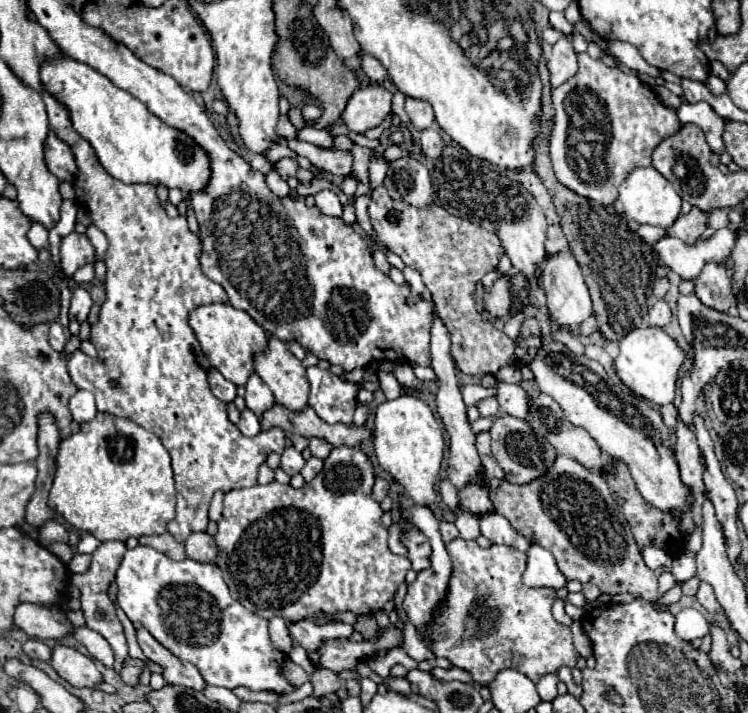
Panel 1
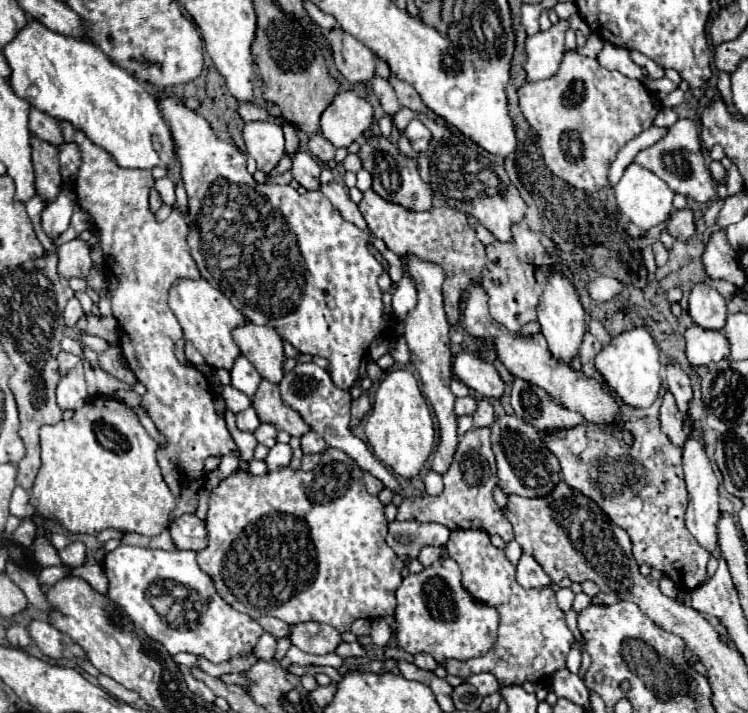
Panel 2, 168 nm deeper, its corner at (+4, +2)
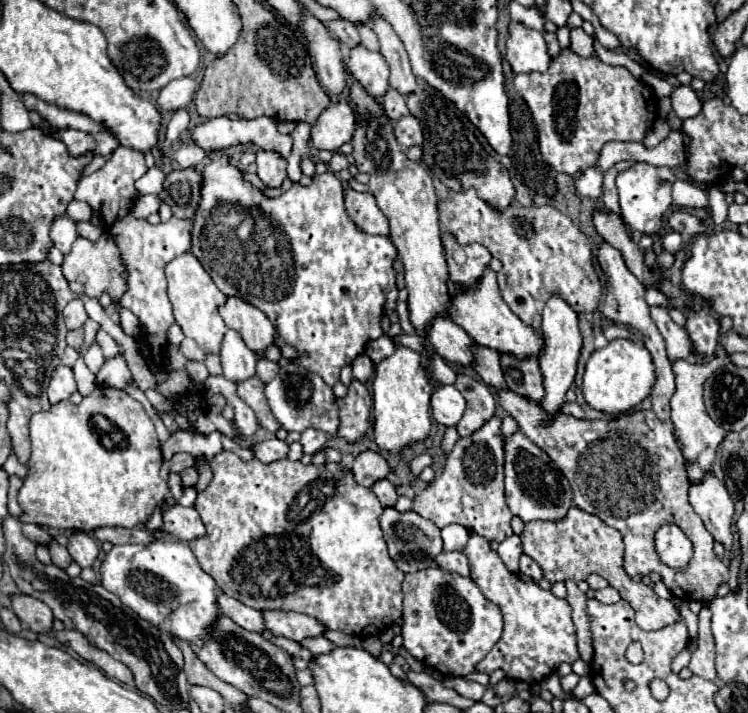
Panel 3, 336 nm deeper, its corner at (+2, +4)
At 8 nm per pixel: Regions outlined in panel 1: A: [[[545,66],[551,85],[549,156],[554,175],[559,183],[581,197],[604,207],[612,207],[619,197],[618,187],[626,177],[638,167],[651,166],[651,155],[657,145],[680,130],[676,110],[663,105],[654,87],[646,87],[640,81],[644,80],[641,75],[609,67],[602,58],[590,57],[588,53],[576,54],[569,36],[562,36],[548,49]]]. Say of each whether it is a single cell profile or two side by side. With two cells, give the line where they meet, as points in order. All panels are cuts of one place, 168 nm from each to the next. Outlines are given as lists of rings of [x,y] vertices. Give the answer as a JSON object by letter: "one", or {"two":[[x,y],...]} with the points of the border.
{"A":{"two":[[577,54],[576,72],[568,80],[551,88]]}}

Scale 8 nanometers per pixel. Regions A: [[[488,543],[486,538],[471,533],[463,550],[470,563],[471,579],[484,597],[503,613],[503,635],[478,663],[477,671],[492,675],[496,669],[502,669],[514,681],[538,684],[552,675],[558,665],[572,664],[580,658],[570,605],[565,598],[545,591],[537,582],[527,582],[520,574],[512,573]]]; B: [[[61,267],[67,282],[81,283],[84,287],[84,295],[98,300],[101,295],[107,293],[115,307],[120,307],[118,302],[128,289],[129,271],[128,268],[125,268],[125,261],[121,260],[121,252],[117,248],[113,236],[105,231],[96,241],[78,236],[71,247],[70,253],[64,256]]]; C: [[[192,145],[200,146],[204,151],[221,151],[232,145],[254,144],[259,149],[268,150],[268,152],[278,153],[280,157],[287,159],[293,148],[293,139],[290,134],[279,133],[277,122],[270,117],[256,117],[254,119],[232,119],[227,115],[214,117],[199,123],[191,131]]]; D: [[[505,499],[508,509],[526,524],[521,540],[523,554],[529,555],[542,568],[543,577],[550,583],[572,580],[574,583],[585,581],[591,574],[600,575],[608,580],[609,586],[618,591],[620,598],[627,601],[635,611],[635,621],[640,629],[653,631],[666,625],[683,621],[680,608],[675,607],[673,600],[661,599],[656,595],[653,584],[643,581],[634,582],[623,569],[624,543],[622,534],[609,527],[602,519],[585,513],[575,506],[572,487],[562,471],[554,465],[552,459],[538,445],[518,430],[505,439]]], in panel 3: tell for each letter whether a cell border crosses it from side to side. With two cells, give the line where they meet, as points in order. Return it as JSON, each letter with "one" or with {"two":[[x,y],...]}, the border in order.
{"A":"one","B":"one","C":"one","D":{"two":[[575,506],[572,506],[561,520],[532,520],[525,523]]}}

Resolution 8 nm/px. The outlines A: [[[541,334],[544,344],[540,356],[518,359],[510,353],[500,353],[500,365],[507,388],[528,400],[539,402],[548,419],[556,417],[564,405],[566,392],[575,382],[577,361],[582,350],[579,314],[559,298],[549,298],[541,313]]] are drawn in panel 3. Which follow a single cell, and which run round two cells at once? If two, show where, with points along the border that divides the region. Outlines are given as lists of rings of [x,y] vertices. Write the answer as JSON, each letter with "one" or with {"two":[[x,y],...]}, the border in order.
{"A":{"two":[[537,356],[536,360],[543,386],[543,397],[538,401]]}}

